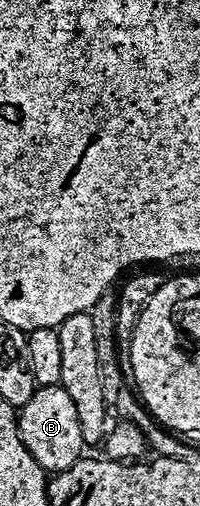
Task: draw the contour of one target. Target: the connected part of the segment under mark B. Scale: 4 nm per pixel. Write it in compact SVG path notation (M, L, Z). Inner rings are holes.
M38 386L31 400L19 407L17 431L31 456L35 456L46 472L71 468L71 464L82 457L83 443L79 432L79 415L75 413L75 400L67 396L62 386Z

